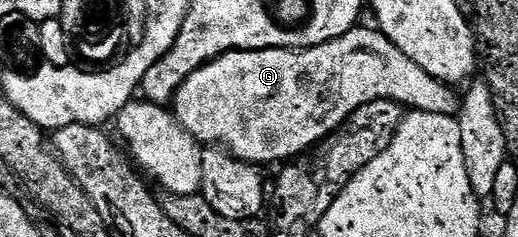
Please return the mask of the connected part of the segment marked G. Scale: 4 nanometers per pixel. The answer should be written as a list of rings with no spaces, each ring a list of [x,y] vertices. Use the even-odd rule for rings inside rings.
[[[377,28],[362,29],[349,30],[347,34],[334,38],[331,42],[325,42],[319,46],[308,46],[305,50],[230,50],[227,54],[222,54],[218,58],[211,58],[198,70],[193,70],[176,91],[172,99],[172,114],[199,144],[221,144],[242,162],[253,162],[255,164],[280,162],[279,164],[282,164],[287,160],[297,159],[299,156],[305,155],[311,148],[317,147],[323,140],[329,139],[335,131],[347,125],[350,114],[356,112],[361,105],[368,104],[369,101],[386,98],[388,101],[399,102],[402,107],[409,108],[411,111],[419,110],[420,112],[451,116],[459,113],[460,94],[454,91],[457,89],[451,88],[447,83],[438,78],[433,78],[428,72],[424,72],[424,68],[420,68],[420,64],[416,64],[416,60],[408,60],[408,56],[404,56],[404,52],[400,52],[400,48],[396,48],[396,44],[392,44],[392,40],[383,36],[381,30]]]

